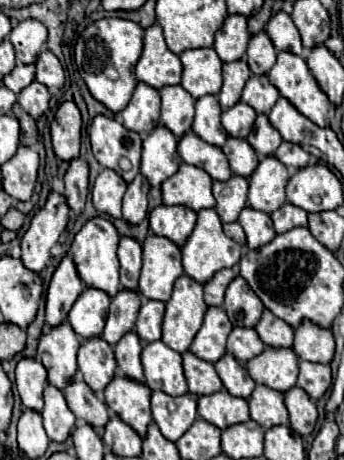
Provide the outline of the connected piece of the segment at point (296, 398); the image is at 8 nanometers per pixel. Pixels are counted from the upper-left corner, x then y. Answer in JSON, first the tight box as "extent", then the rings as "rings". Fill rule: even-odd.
{"extent":[285,387,317,437],"rings":[[[291,387],[285,393],[285,405],[289,409],[289,419],[291,419],[291,429],[299,433],[301,437],[311,435],[315,421],[317,421],[317,405],[315,401],[305,393],[301,387]]]}

